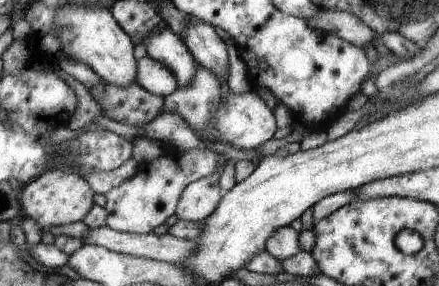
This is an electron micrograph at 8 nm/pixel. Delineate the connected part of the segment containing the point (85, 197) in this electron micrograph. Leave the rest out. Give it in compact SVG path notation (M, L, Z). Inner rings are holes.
M45 170L19 188L20 208L41 228L82 221L92 208L94 191L83 176L63 170Z

